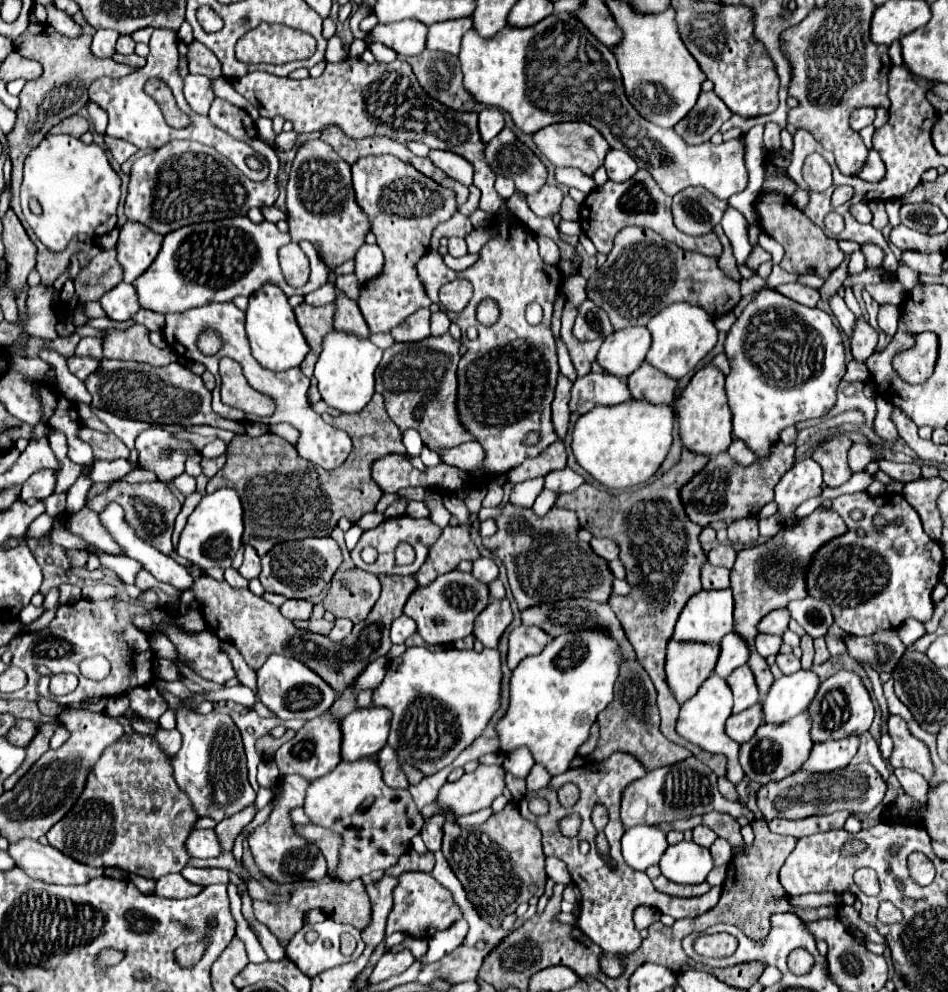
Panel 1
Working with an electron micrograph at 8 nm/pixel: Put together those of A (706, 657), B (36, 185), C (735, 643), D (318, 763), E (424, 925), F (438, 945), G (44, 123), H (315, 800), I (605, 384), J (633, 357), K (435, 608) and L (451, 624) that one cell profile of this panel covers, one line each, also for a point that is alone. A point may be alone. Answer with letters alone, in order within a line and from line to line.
A
B
C
D
E
F
G
H
I
J
K L

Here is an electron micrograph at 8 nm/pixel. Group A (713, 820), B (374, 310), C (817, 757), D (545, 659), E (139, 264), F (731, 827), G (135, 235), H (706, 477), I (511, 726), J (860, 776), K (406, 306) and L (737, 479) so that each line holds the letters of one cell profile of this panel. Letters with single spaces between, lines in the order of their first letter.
A F
B K
C
D I
E G
H L
J

